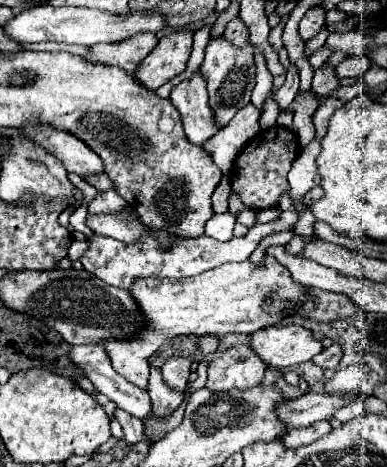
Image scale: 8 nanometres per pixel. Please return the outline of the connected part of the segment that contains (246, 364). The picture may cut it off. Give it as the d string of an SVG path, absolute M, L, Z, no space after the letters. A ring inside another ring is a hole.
M234 346L208 366L206 388L212 392L228 392L232 388L254 388L264 378L266 364L250 346Z

